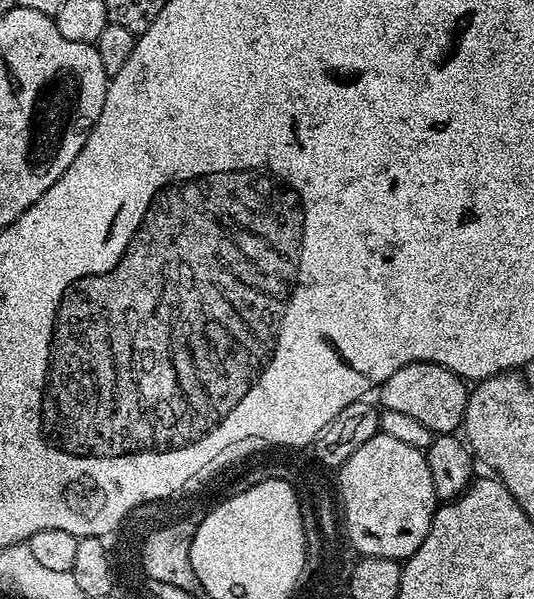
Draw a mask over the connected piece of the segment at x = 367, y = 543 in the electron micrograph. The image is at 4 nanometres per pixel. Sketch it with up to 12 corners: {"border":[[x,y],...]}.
{"border":[[378,434],[336,476],[363,556],[404,562],[439,507],[422,449]]}

